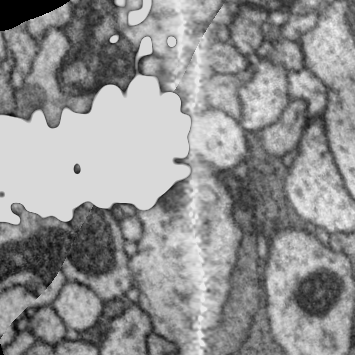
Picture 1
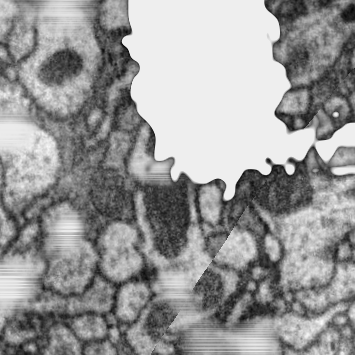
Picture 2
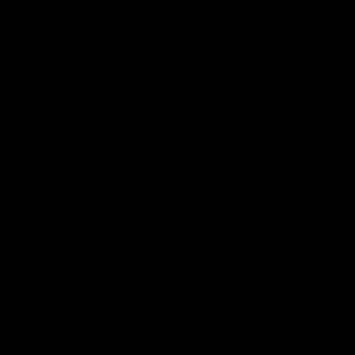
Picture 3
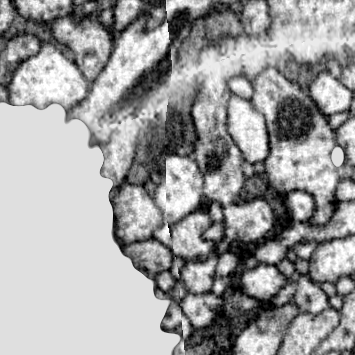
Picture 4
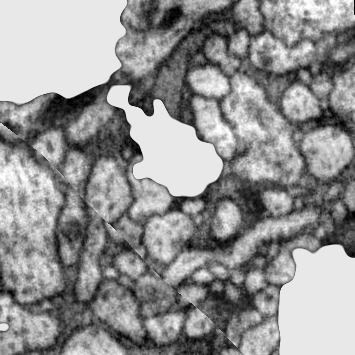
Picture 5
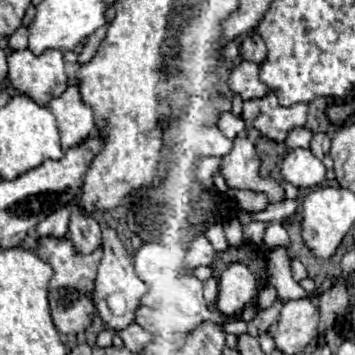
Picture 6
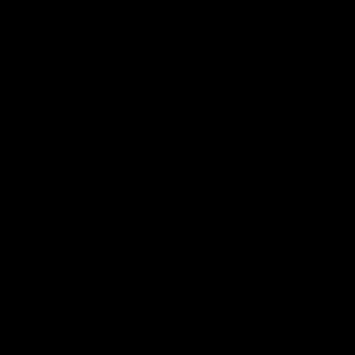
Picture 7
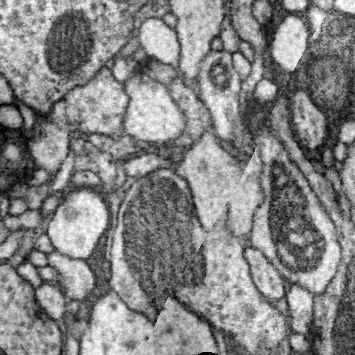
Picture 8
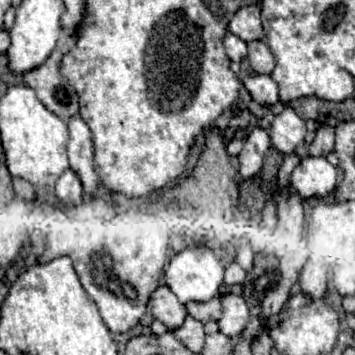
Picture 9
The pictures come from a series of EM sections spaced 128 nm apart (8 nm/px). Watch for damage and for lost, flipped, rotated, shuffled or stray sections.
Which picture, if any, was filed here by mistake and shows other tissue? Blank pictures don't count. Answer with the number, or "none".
8

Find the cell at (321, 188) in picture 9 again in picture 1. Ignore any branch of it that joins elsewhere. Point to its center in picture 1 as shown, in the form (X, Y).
(79, 307)

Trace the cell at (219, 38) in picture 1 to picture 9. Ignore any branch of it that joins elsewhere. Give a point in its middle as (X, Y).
(219, 348)

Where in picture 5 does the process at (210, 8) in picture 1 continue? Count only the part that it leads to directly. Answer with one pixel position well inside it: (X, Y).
(94, 353)

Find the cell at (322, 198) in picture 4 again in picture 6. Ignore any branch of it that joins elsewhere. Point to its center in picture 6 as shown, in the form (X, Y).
(241, 169)

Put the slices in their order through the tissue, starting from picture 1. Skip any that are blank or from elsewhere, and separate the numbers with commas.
1, 2, 4, 5, 6, 9

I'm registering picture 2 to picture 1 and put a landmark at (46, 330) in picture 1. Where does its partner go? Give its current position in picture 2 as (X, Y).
(343, 96)

